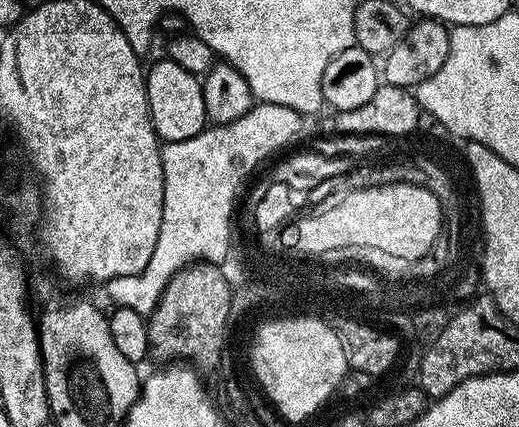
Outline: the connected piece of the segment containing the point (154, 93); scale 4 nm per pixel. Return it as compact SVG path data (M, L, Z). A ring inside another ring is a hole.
M161 58L153 68L146 72L148 89L148 113L157 137L161 141L173 144L186 138L194 138L203 132L208 115L204 101L204 86L199 75L184 70L178 62Z

